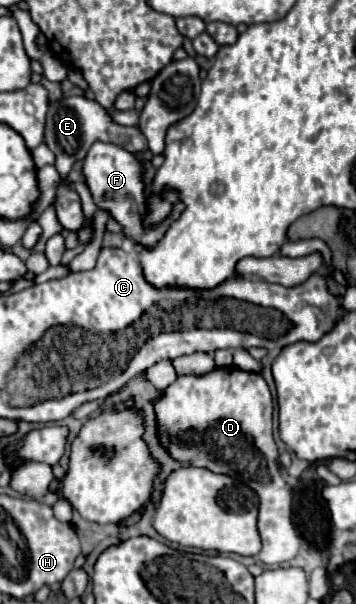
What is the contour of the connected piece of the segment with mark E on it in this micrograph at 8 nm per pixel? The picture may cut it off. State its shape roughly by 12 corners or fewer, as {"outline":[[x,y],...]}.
{"outline":[[97,100],[49,104],[45,144],[65,178],[95,140],[145,152]]}

